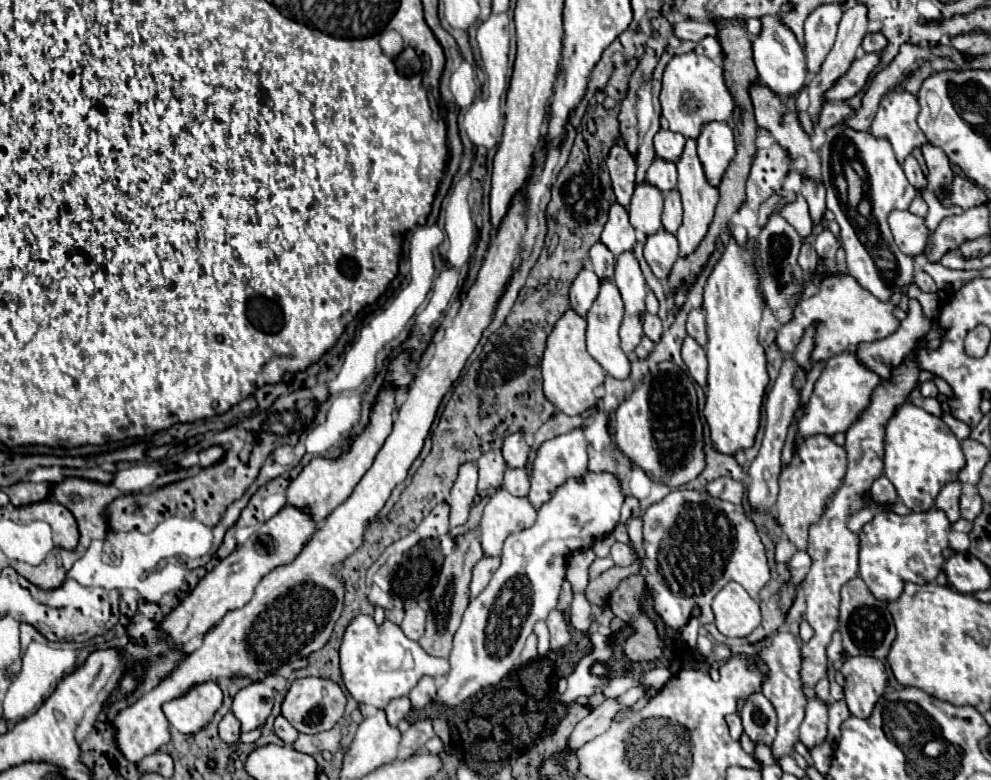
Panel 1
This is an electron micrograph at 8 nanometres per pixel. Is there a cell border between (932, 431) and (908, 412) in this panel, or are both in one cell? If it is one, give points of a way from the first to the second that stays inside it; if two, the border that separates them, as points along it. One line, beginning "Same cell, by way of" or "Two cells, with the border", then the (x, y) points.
Same cell, by way of (925, 431)

